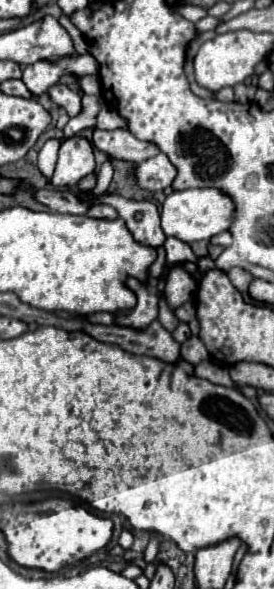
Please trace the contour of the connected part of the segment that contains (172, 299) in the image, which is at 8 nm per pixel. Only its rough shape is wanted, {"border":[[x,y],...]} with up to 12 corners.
{"border":[[183,263],[171,267],[163,297],[175,311],[195,299],[197,285]]}

